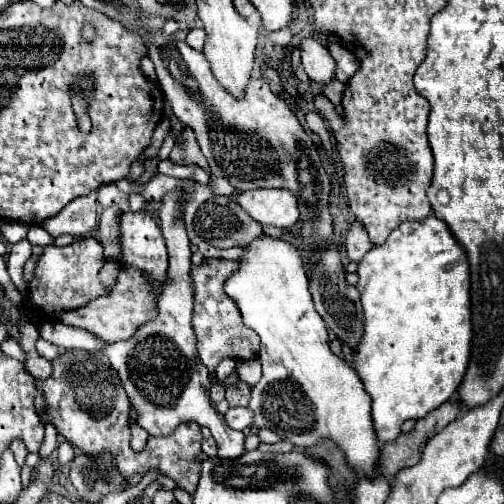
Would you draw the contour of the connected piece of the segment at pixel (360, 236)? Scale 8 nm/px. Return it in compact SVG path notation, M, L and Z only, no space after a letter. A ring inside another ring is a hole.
M356 221L354 225L351 225L348 235L346 235L346 253L348 253L348 259L354 261L354 263L360 263L362 257L372 249L372 243L368 239L367 231L364 231L364 227L360 227L360 223Z

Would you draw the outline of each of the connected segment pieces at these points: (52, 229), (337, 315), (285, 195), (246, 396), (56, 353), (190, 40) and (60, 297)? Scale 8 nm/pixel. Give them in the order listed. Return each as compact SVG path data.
M98 189L88 195L80 196L70 201L58 215L50 217L42 227L52 235L64 235L70 233L74 237L90 233L98 224Z
M330 245L328 249L324 249L324 253L320 253L318 263L314 263L314 267L310 269L310 293L314 297L314 305L316 311L320 313L320 317L324 319L324 323L328 325L328 329L332 329L336 333L336 337L340 337L350 349L356 349L360 345L362 339L362 303L360 303L360 293L356 287L350 287L344 279L344 263L342 257L336 249L336 245Z
M256 189L236 195L242 209L262 225L288 229L298 221L298 201L286 189Z
M232 373L228 379L228 389L226 389L226 401L230 407L246 407L250 401L250 387L238 379L236 373Z
M38 339L36 341L36 349L38 349L38 355L40 357L44 357L44 359L58 359L60 357L60 349L56 347L56 345L50 345L48 341L44 341L44 339Z
M190 29L190 33L186 35L186 43L190 47L194 47L194 49L202 49L204 47L204 39L206 39L204 29Z
M94 237L88 239L76 239L68 247L56 247L54 243L44 249L40 255L38 267L34 271L34 279L28 285L30 301L44 309L50 317L60 317L60 313L66 313L70 309L80 309L82 305L90 303L94 297L110 295L110 287L104 287L100 283L100 269L106 265L104 247Z

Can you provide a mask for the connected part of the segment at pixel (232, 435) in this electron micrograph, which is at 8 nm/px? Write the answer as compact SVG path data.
M180 189L170 191L168 195L164 195L162 205L158 209L160 221L162 221L162 233L166 239L166 247L168 247L168 257L170 257L170 267L168 267L168 279L170 283L164 285L160 301L158 301L158 321L150 321L146 325L142 325L130 339L126 341L118 341L106 347L106 357L110 359L112 367L116 369L120 383L124 387L124 391L128 393L132 407L138 409L138 425L142 425L142 429L146 429L150 435L170 435L174 433L174 429L184 423L184 421L196 421L198 425L204 425L212 431L212 437L218 443L218 457L220 459L238 459L242 453L246 453L244 449L244 435L242 431L232 431L226 423L224 423L224 415L220 415L216 411L216 405L210 399L210 373L208 369L202 365L200 357L196 355L196 337L194 337L194 329L192 329L192 279L190 279L190 241L186 235L186 227L184 227L184 219L176 209L176 201L180 199Z

